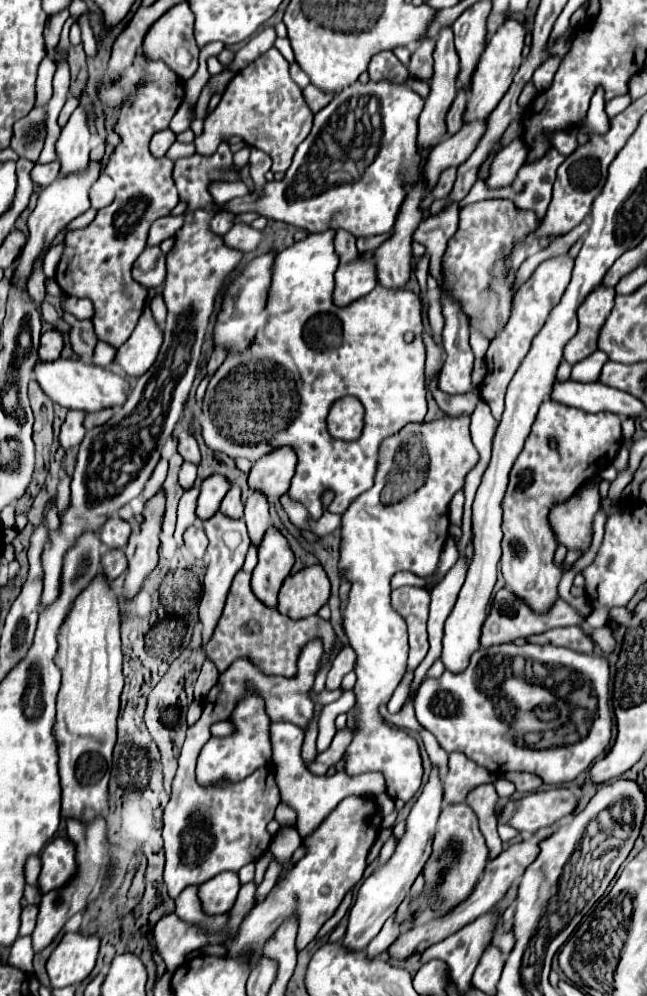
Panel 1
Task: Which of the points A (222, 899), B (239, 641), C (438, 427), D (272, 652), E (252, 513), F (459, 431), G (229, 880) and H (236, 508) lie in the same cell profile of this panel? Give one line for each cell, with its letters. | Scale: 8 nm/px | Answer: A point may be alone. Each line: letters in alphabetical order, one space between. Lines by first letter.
A G
B D
C F
E
H

